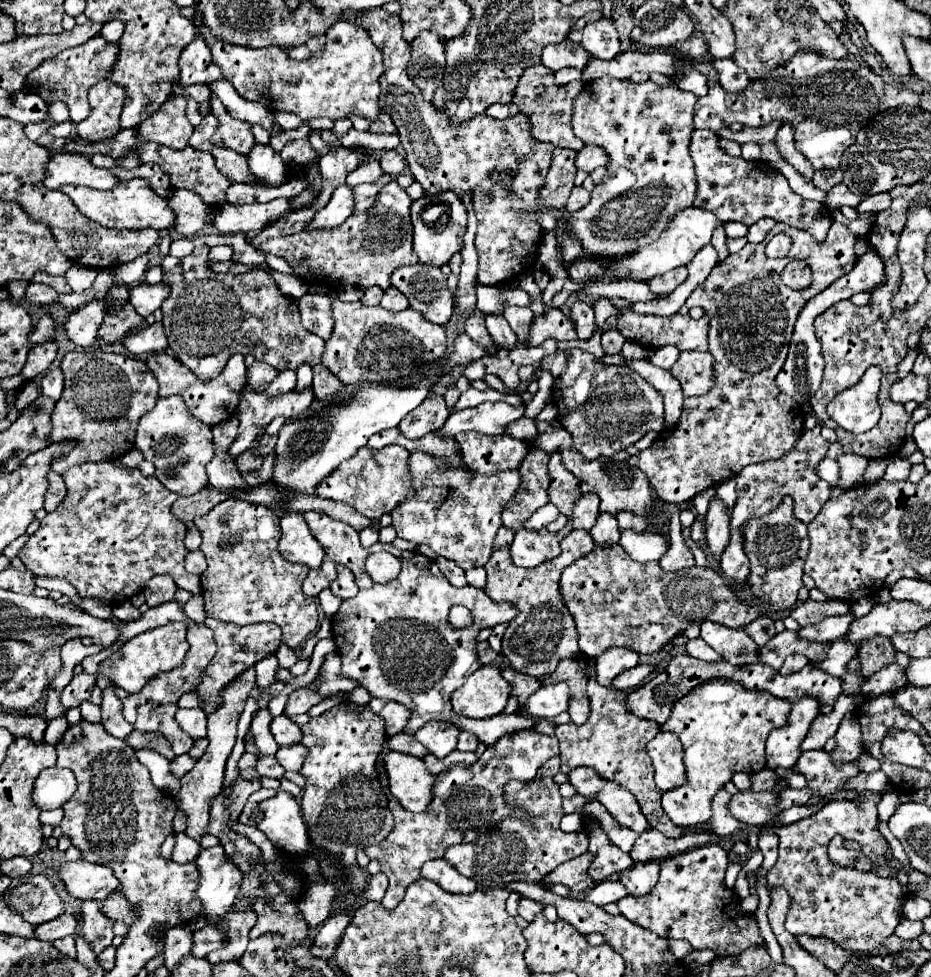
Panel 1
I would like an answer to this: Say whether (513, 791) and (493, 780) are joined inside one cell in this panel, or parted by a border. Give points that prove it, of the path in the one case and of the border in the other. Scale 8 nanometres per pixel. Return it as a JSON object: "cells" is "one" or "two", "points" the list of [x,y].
{"cells":"two","points":[[528,815],[526,811],[514,808],[513,806],[506,804],[506,801],[503,797],[503,787],[513,779],[522,782],[529,782],[536,778]]}

